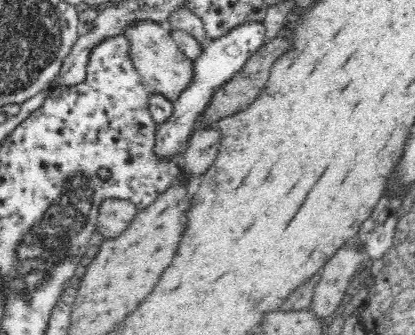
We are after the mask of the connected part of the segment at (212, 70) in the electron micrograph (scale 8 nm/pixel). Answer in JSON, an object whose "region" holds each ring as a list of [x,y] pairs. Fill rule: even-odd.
{"region":[[[252,21],[240,23],[217,39],[210,40],[203,45],[200,56],[192,63],[192,76],[185,89],[178,93],[173,102],[171,117],[163,124],[158,124],[157,137],[155,137],[155,152],[162,157],[169,154],[178,154],[177,147],[181,141],[185,141],[195,129],[196,117],[206,108],[213,95],[213,91],[229,81],[247,61],[247,58],[255,53],[262,45],[265,37],[265,25],[263,22]]]}

